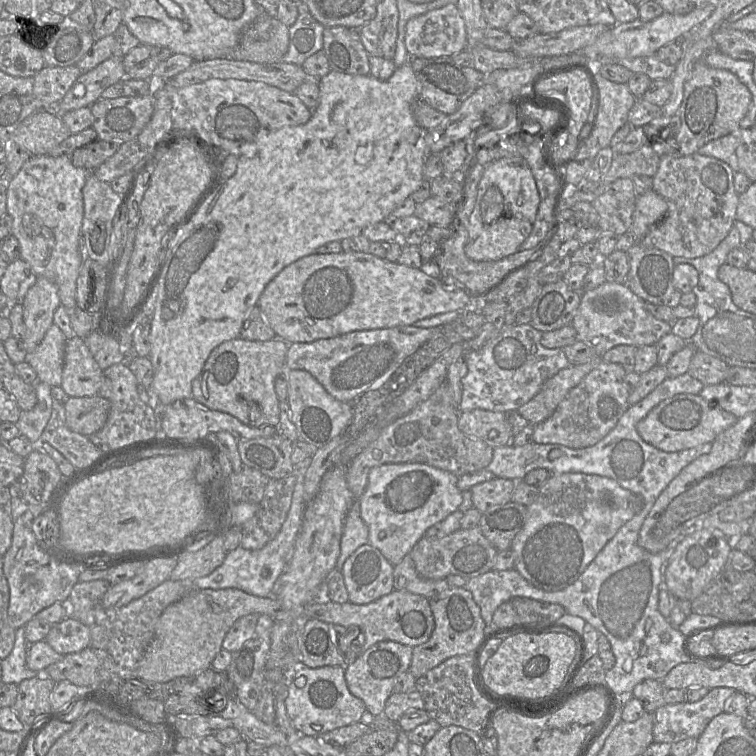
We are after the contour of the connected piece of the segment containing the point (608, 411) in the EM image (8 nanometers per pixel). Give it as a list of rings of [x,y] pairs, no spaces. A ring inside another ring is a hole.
[[[602,362],[588,373],[560,402],[547,420],[535,425],[533,442],[559,444],[572,449],[587,448],[602,440],[630,407],[626,388],[627,369],[617,363]]]

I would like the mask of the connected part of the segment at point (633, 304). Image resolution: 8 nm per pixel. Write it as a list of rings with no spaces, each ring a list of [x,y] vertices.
[[[605,281],[581,293],[580,305],[571,326],[577,331],[577,340],[594,349],[601,357],[620,345],[636,348],[657,345],[664,335],[672,331],[672,323],[655,318],[647,311],[645,303],[626,283]]]

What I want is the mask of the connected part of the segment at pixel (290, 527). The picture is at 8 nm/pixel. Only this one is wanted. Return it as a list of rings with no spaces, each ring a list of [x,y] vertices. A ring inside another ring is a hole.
[[[307,457],[302,462],[294,465],[293,473],[296,477],[296,483],[292,495],[291,507],[281,530],[276,537],[267,543],[262,549],[247,550],[238,546],[233,551],[227,552],[224,562],[216,568],[211,574],[205,577],[196,578],[194,586],[199,589],[225,589],[236,588],[248,594],[258,597],[274,596],[272,588],[278,577],[283,573],[288,565],[294,550],[294,545],[302,525],[304,510],[306,508],[304,493],[304,475],[311,465],[312,458]],[[267,568],[270,575],[265,578],[262,576],[262,570]]]

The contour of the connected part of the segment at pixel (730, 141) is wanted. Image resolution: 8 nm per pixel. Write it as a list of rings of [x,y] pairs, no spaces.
[[[739,128],[726,136],[708,142],[697,153],[722,160],[734,172],[738,172],[740,169],[736,149],[745,143],[752,143],[750,142],[750,131]]]

